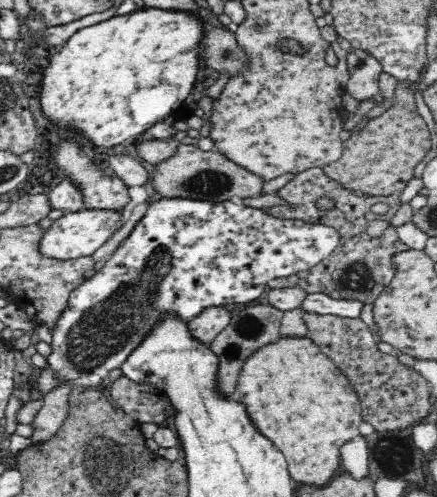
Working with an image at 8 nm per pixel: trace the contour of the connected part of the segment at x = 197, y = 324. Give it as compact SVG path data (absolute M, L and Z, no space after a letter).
M213 305L197 313L188 322L188 326L192 337L210 345L213 337L229 325L230 317L231 314L224 305Z

